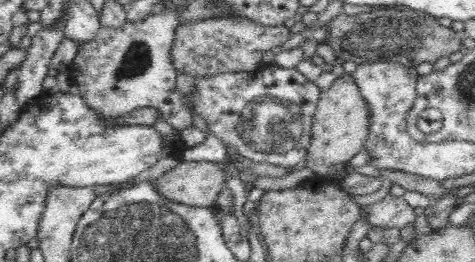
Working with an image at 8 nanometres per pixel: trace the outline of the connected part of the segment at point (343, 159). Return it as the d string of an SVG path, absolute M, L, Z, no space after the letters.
M351 74L338 76L328 89L322 89L316 112L313 114L311 143L306 164L315 175L327 176L334 164L348 163L364 149L369 133L369 108Z

